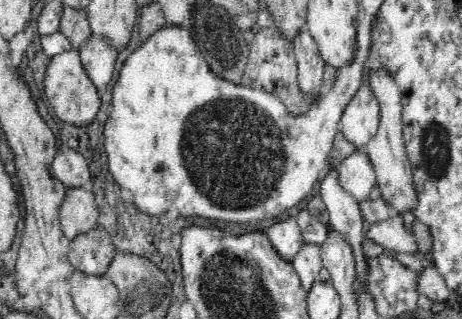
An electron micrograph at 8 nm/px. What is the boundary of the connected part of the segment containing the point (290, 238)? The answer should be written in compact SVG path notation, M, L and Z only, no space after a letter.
M295 218L274 223L266 229L265 233L271 240L276 252L285 261L293 261L293 257L303 248L304 240L301 228Z

